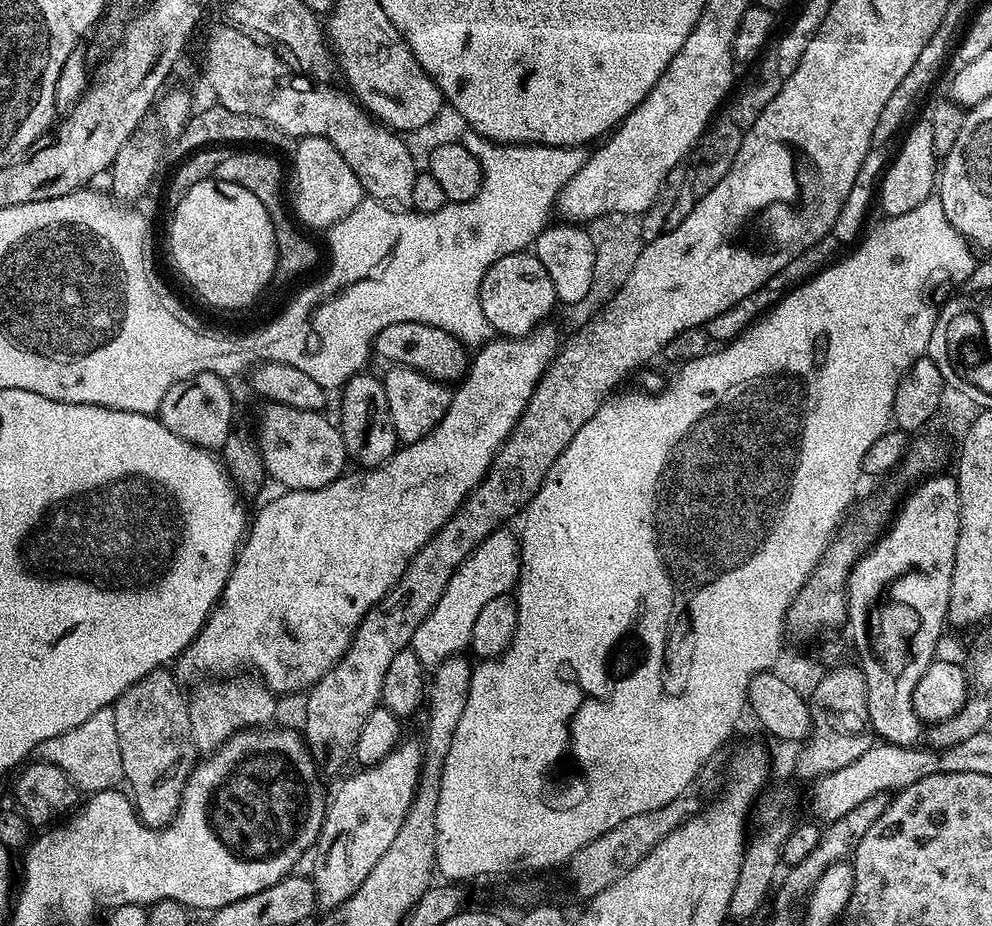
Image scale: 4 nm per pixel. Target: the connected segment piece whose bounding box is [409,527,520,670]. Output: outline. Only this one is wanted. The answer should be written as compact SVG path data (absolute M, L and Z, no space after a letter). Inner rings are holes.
M507 527L497 528L464 560L451 576L438 605L418 626L409 644L425 669L433 669L448 657L463 653L470 645L475 619L491 599L507 595L520 577L520 544Z

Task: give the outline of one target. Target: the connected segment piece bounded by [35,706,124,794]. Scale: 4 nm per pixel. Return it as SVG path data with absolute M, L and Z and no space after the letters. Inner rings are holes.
M111 706L90 714L90 718L82 722L82 726L74 726L74 730L66 730L66 734L46 738L46 742L36 748L35 755L47 764L66 770L68 777L84 794L108 792L116 783L124 780L122 749L118 747L118 729Z

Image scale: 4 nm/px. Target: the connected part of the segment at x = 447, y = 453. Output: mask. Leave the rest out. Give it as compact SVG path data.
M541 326L535 332L531 332L529 336L494 338L479 349L471 357L468 370L464 373L464 379L455 385L450 406L444 417L438 422L438 426L434 430L430 430L430 434L426 434L426 438L418 438L418 442L397 447L396 452L386 463L380 464L376 468L355 470L356 472L349 471L347 474L339 476L334 482L314 490L294 488L281 491L279 493L281 496L276 496L269 504L262 505L260 513L257 516L255 513L251 517L250 527L242 542L236 562L232 565L232 572L228 576L226 586L222 590L220 599L216 602L216 607L208 615L208 620L202 631L192 639L190 647L175 661L175 671L184 677L200 676L203 672L236 672L239 668L257 668L264 675L261 676L263 683L267 684L268 689L274 694L300 691L303 693L320 681L335 664L343 659L355 638L363 616L395 586L398 578L402 578L402 574L414 558L414 554L418 554L418 550L422 546L426 546L428 539L459 510L464 499L480 485L482 478L490 470L500 447L514 430L518 418L522 418L522 410L526 410L538 382L544 376L544 372L551 367L552 360L555 359L556 353L562 347L562 336L548 327Z

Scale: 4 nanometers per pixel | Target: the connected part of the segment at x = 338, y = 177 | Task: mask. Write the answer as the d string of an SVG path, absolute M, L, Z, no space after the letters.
M305 136L297 144L300 145L297 146L296 157L292 160L292 172L296 175L295 219L301 225L304 223L305 226L303 225L303 227L305 229L321 228L321 230L327 230L342 218L346 218L346 214L353 212L361 200L365 199L364 187L358 182L354 170L350 170L350 166L346 166L346 158L342 158L342 154L338 154L338 150L334 150L334 146L330 146L330 142L326 142L326 138Z

